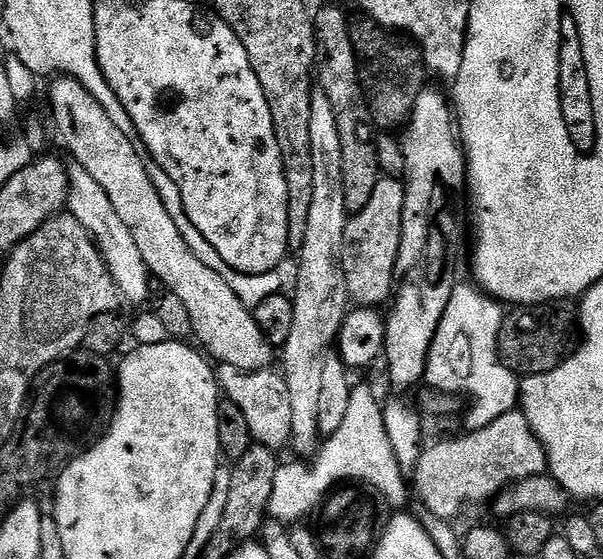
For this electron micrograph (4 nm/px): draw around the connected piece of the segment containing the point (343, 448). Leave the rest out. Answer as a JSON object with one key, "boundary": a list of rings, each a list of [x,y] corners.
{"boundary":[[[365,385],[354,386],[342,426],[322,442],[311,463],[314,463],[311,469],[307,469],[306,462],[298,462],[284,462],[275,473],[267,513],[272,520],[281,524],[291,525],[307,513],[312,514],[333,489],[348,481],[361,480],[364,484],[375,487],[384,495],[390,510],[401,511],[408,506],[409,493],[405,489],[404,474],[399,472],[394,451],[390,447],[382,402],[377,401],[374,393]]]}

